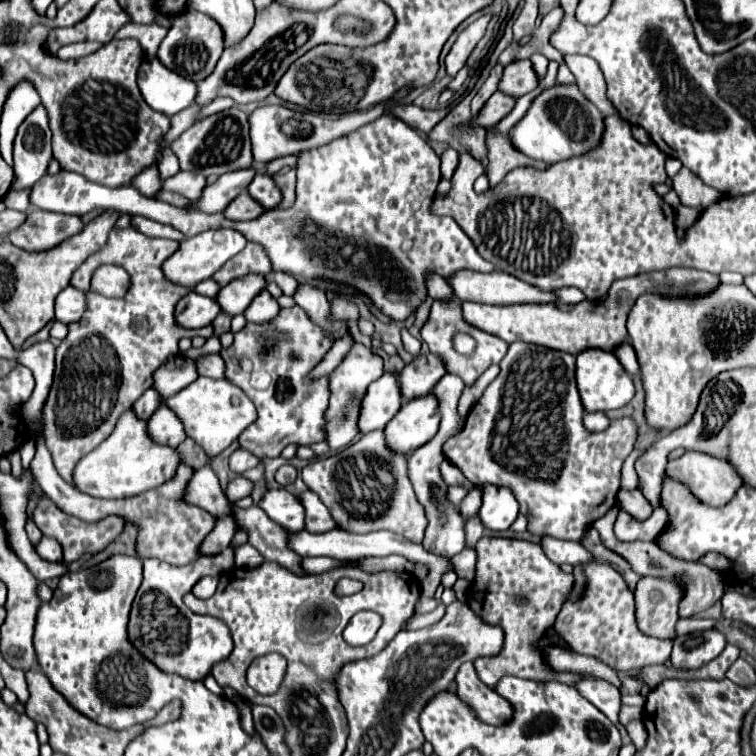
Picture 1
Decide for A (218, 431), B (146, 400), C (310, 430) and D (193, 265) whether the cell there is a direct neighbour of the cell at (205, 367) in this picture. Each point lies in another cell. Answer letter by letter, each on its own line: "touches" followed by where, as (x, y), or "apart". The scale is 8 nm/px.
A: touches (210, 377)
B: apart
C: touches (224, 364)
D: apart

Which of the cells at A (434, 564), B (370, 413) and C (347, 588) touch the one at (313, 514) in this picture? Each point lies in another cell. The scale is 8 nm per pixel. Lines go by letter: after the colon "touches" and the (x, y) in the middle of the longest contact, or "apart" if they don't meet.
A: touches (320, 532)
B: apart
C: apart

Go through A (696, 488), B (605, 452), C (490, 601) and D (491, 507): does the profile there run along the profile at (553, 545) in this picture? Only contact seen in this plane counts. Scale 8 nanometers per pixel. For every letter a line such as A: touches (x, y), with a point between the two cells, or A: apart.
A: apart
B: touches (561, 539)
C: touches (547, 555)
D: apart

